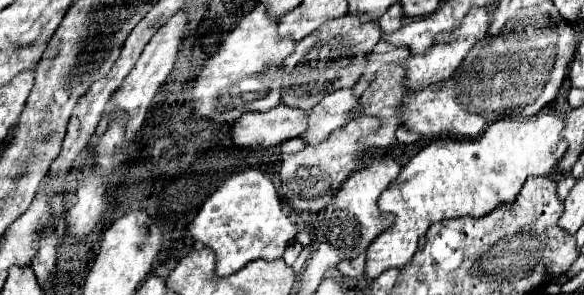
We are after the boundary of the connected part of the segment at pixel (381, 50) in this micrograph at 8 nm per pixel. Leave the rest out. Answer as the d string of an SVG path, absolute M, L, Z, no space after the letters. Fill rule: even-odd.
M383 39L367 53L367 67L363 69L359 81L355 83L353 87L353 95L359 97L367 87L369 83L375 79L375 73L381 65L387 65L387 63L401 63L401 59L407 59L407 55L411 55L409 51L401 49L401 47L393 47L389 43L385 43Z

